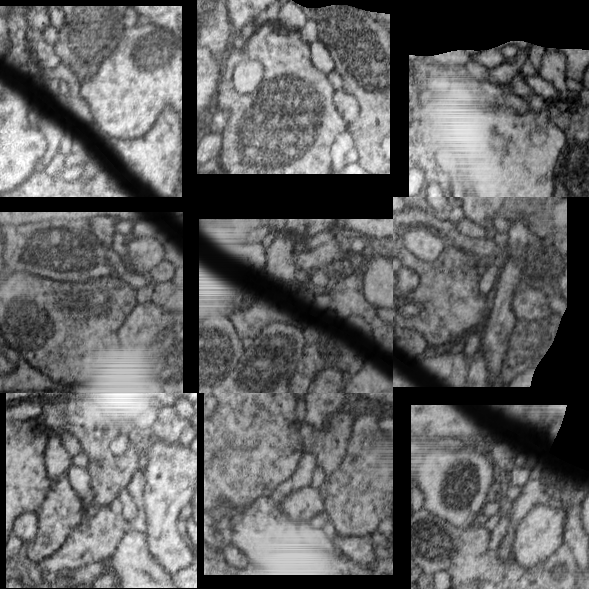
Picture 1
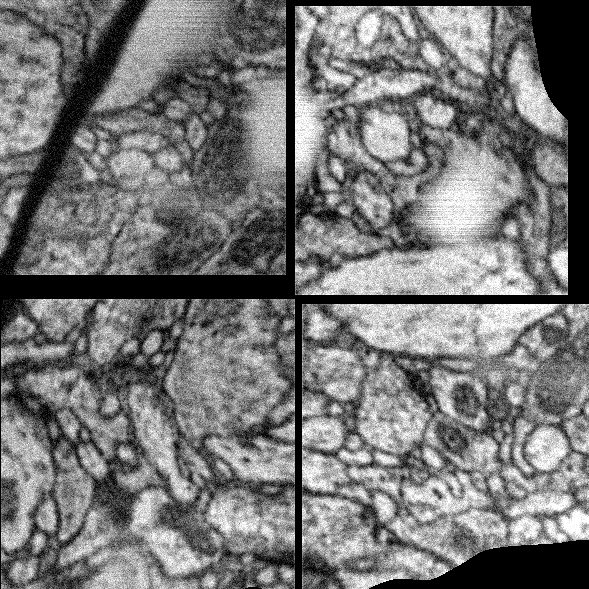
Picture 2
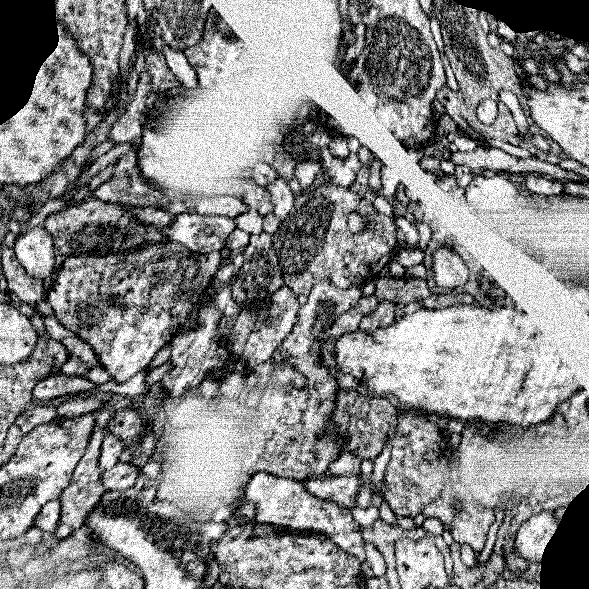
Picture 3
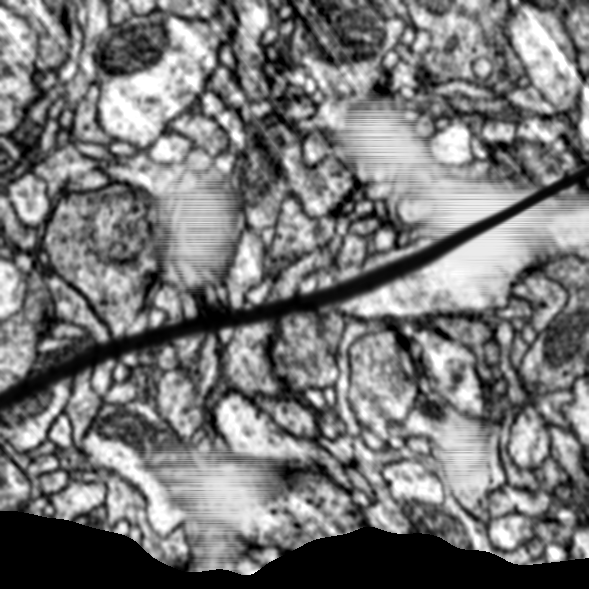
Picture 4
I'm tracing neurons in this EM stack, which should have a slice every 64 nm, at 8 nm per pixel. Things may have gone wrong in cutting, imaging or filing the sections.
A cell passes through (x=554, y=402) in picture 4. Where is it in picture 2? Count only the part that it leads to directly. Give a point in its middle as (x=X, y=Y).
(x=577, y=429)

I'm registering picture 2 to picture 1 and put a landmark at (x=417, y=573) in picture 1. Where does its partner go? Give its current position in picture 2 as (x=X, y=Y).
(x=452, y=468)

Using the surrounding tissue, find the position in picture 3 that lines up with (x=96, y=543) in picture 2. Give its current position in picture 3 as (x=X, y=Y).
(x=91, y=549)

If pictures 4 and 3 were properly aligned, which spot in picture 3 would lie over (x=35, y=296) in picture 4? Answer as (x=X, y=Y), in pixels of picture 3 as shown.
(x=42, y=345)

